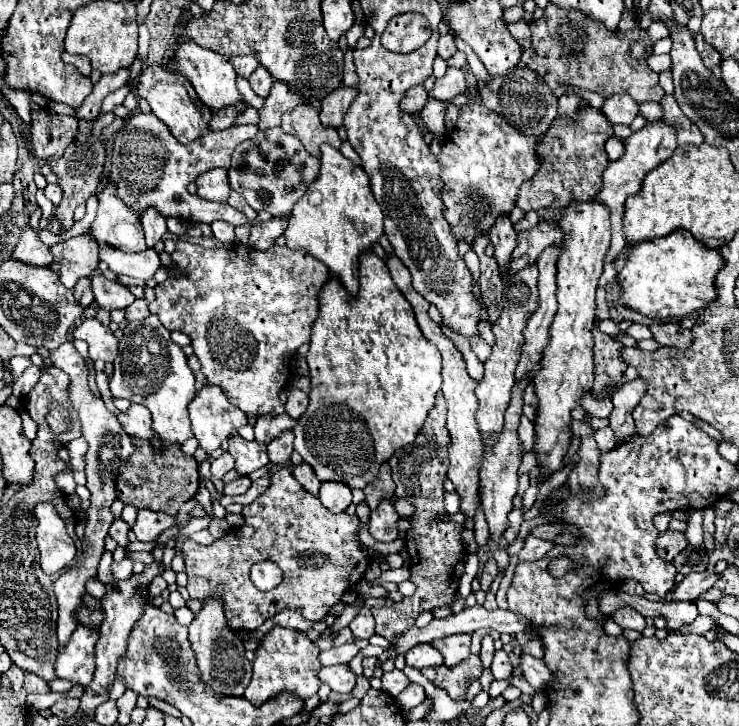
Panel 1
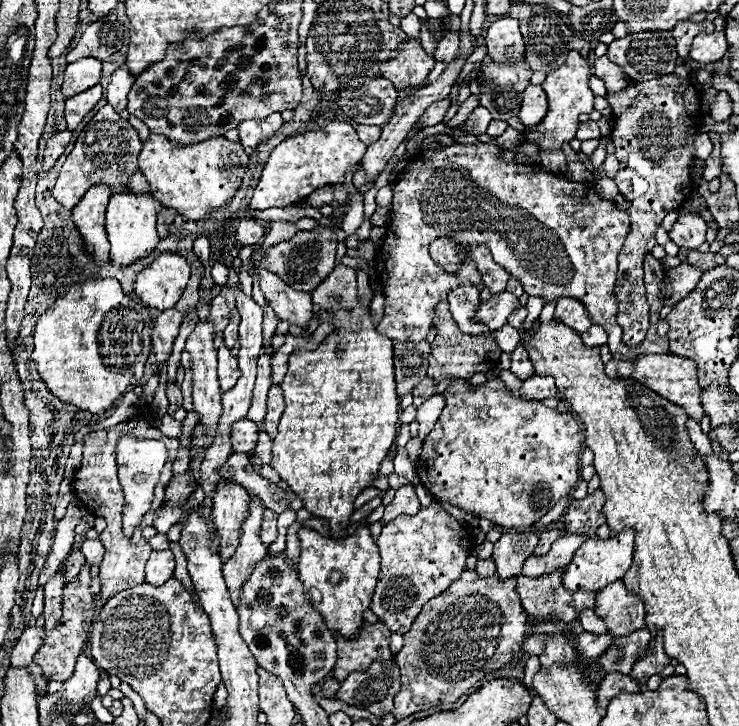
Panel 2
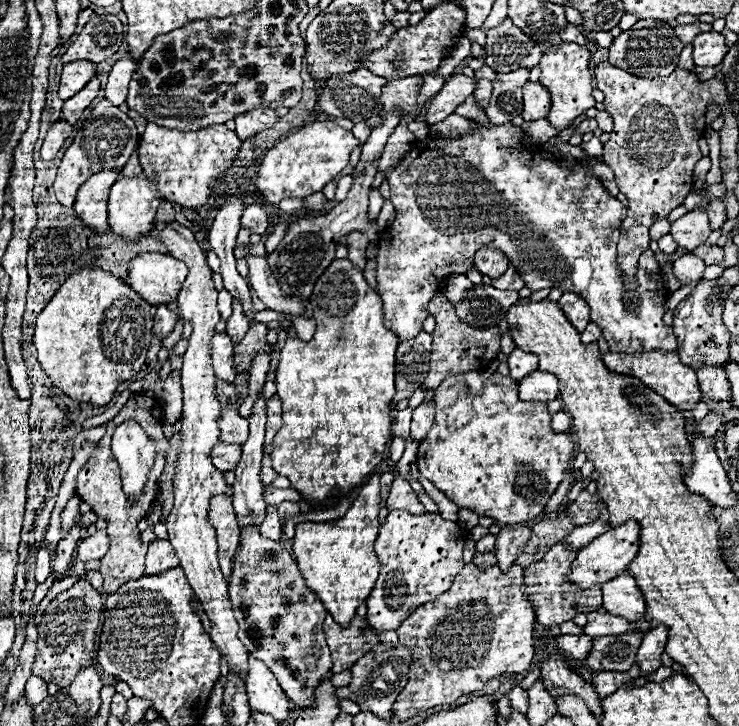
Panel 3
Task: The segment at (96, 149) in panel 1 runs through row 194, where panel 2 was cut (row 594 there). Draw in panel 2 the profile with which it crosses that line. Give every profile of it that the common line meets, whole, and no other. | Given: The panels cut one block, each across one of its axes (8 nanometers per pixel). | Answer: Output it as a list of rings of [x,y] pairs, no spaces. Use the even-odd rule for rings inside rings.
[[[84,564],[80,574],[70,580],[64,586],[64,602],[62,602],[62,620],[54,630],[46,630],[46,638],[42,648],[36,652],[34,660],[44,670],[44,676],[48,680],[64,682],[74,672],[74,664],[80,652],[84,652],[84,646],[88,644],[88,634],[92,630],[92,622],[96,618],[96,606],[94,596],[90,594],[90,564]]]

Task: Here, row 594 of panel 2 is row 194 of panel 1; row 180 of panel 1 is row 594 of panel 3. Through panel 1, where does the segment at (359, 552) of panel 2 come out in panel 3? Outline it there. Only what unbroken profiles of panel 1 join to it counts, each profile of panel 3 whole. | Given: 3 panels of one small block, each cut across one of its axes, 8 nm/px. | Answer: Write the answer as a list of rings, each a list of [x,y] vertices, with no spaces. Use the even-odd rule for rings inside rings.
[[[374,474],[370,482],[360,490],[350,510],[336,522],[304,522],[296,526],[294,558],[304,574],[306,586],[324,604],[326,612],[340,624],[348,626],[358,606],[368,598],[380,570],[374,542],[378,534],[378,510],[380,510],[380,474]]]

